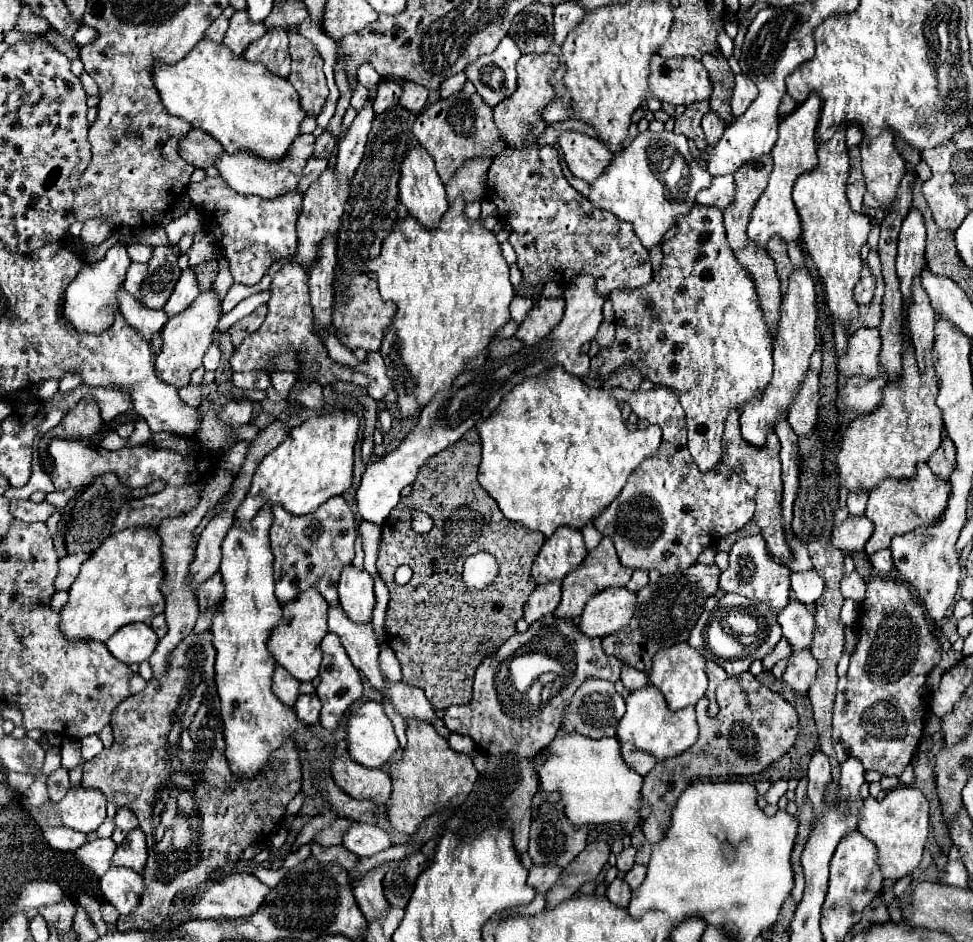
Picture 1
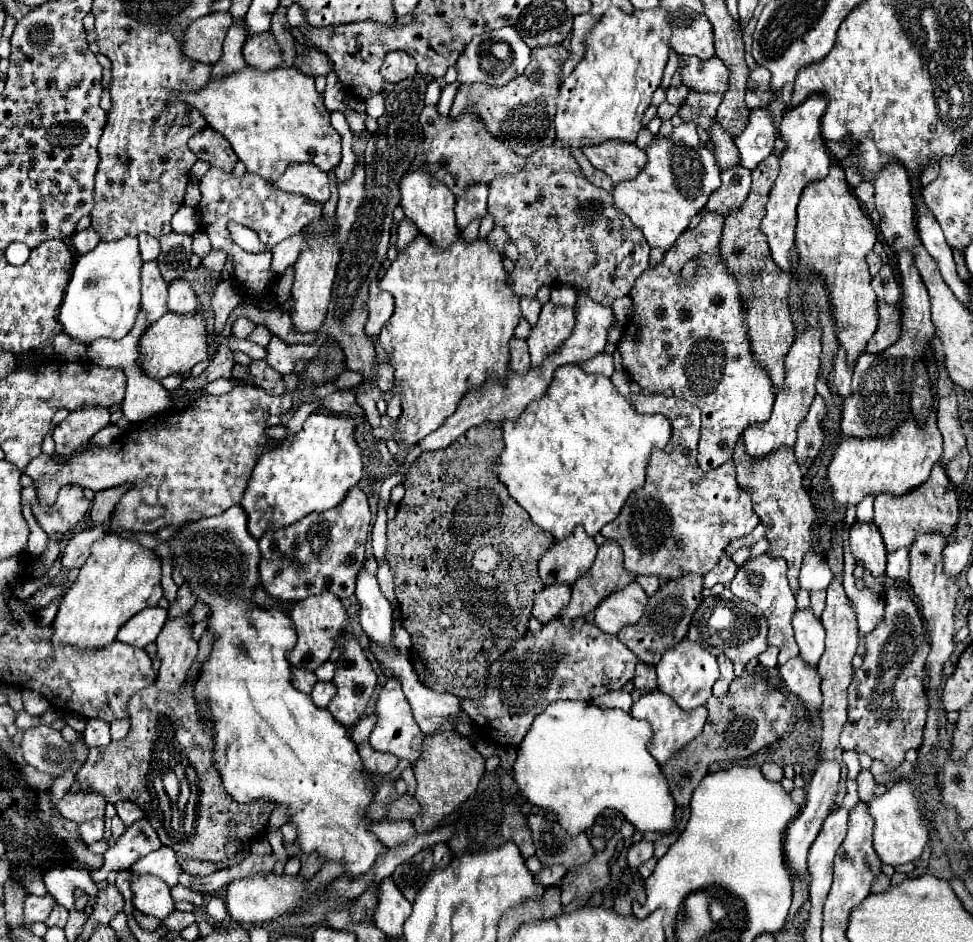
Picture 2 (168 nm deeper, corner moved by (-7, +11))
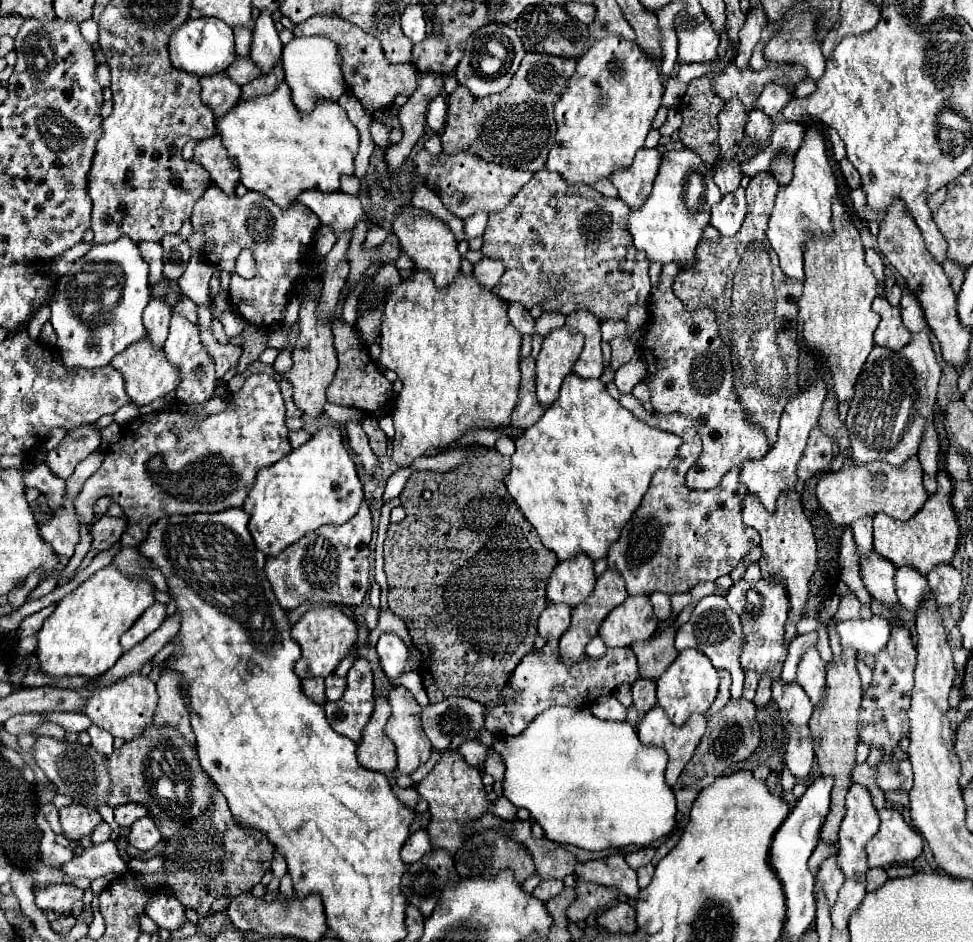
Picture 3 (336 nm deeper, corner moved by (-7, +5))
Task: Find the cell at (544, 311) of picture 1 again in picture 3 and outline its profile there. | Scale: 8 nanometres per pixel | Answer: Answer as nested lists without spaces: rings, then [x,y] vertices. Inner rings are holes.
[[[562,326],[552,330],[542,344],[536,360],[536,390],[538,400],[548,408],[556,398],[562,380],[572,372],[580,350],[584,348],[584,336]]]

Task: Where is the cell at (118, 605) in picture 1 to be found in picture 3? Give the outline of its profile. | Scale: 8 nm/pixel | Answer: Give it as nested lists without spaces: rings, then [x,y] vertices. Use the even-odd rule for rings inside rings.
[[[112,564],[98,570],[76,590],[66,594],[58,602],[52,616],[48,616],[42,628],[38,630],[36,658],[40,670],[54,678],[102,676],[124,654],[120,646],[120,636],[152,604],[154,604],[154,586],[148,580],[126,578]]]

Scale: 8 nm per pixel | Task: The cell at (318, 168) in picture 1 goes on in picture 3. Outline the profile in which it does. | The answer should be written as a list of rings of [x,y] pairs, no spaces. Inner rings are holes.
[[[280,84],[270,96],[258,96],[238,102],[226,116],[216,122],[222,142],[230,156],[238,160],[240,182],[254,192],[266,194],[276,206],[288,208],[298,202],[298,194],[306,190],[340,192],[340,178],[354,174],[354,158],[358,154],[358,130],[346,118],[344,108],[332,100],[320,100],[312,112],[298,112],[290,98],[290,88]]]

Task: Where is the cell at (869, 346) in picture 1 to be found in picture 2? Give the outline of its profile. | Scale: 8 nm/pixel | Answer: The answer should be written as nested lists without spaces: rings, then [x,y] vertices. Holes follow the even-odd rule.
[[[878,302],[878,328],[866,344],[868,354],[880,354],[890,348],[900,338],[900,310],[898,306],[888,306]]]

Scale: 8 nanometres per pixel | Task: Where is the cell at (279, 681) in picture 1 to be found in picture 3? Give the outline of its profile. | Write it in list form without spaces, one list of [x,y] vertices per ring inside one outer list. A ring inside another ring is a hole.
[[[306,678],[302,680],[302,688],[304,694],[314,700],[316,704],[324,704],[326,696],[324,696],[324,678]]]

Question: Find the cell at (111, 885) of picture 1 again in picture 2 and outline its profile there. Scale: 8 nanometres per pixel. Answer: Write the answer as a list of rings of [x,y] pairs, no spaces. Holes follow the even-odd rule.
[[[132,872],[130,890],[134,894],[132,904],[136,906],[136,910],[140,910],[148,916],[164,920],[174,910],[174,900],[170,896],[170,888],[158,876]]]

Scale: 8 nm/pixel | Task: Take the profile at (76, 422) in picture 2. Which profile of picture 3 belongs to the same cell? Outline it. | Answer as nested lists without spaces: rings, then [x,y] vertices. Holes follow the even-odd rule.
[[[92,424],[80,426],[76,430],[70,430],[66,438],[48,452],[46,464],[48,468],[60,476],[60,478],[70,478],[76,464],[84,460],[88,454],[92,454],[100,446],[100,430],[94,428]]]

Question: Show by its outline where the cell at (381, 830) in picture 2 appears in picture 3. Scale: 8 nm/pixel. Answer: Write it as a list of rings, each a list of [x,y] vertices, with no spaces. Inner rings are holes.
[[[418,830],[418,832],[414,832],[414,834],[406,840],[406,844],[404,844],[404,848],[402,848],[402,860],[404,860],[406,864],[412,864],[412,862],[420,860],[428,850],[432,850],[432,846],[430,846],[430,836],[428,836],[426,830]]]

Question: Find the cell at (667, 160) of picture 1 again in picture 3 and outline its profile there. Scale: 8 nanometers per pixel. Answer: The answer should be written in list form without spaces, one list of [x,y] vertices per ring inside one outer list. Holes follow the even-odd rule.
[[[688,148],[684,150],[670,150],[662,154],[662,166],[654,180],[654,190],[650,198],[644,202],[640,210],[634,210],[628,218],[628,230],[634,238],[634,246],[638,250],[646,252],[646,258],[650,262],[676,262],[680,270],[694,268],[696,264],[696,248],[702,240],[704,228],[710,224],[710,208],[720,202],[720,190],[716,190],[716,184],[712,182],[712,170]],[[692,174],[702,176],[704,192],[700,196],[698,208],[686,206],[686,186],[688,178]]]

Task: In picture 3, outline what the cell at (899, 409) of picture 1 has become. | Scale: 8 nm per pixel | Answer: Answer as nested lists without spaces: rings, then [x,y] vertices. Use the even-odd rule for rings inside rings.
[[[918,458],[904,462],[902,466],[892,466],[884,460],[870,462],[864,466],[844,464],[838,472],[828,472],[820,478],[816,486],[816,498],[820,506],[828,512],[830,520],[840,526],[852,526],[854,520],[862,516],[874,516],[878,512],[888,514],[894,520],[910,520],[928,500],[922,486],[922,468]]]

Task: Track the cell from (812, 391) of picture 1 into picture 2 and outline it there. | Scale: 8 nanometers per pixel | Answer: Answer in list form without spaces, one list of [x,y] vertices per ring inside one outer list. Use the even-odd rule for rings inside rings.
[[[820,394],[814,396],[812,404],[810,404],[810,410],[806,414],[806,418],[800,422],[800,428],[798,428],[798,440],[794,444],[794,452],[796,452],[796,462],[800,466],[808,466],[816,454],[820,452],[820,446],[822,446],[822,428],[820,428],[820,422],[826,414],[826,402]]]

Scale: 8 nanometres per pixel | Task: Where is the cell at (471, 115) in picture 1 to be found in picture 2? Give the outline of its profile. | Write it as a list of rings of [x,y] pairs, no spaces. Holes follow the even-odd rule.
[[[426,106],[420,114],[420,126],[424,134],[424,162],[428,164],[428,170],[454,192],[454,196],[460,196],[470,182],[490,184],[498,174],[516,174],[526,164],[526,158],[508,150],[502,140],[496,140],[496,136],[484,128],[484,122],[472,108],[466,108],[458,118],[450,118],[442,116],[438,106]]]

